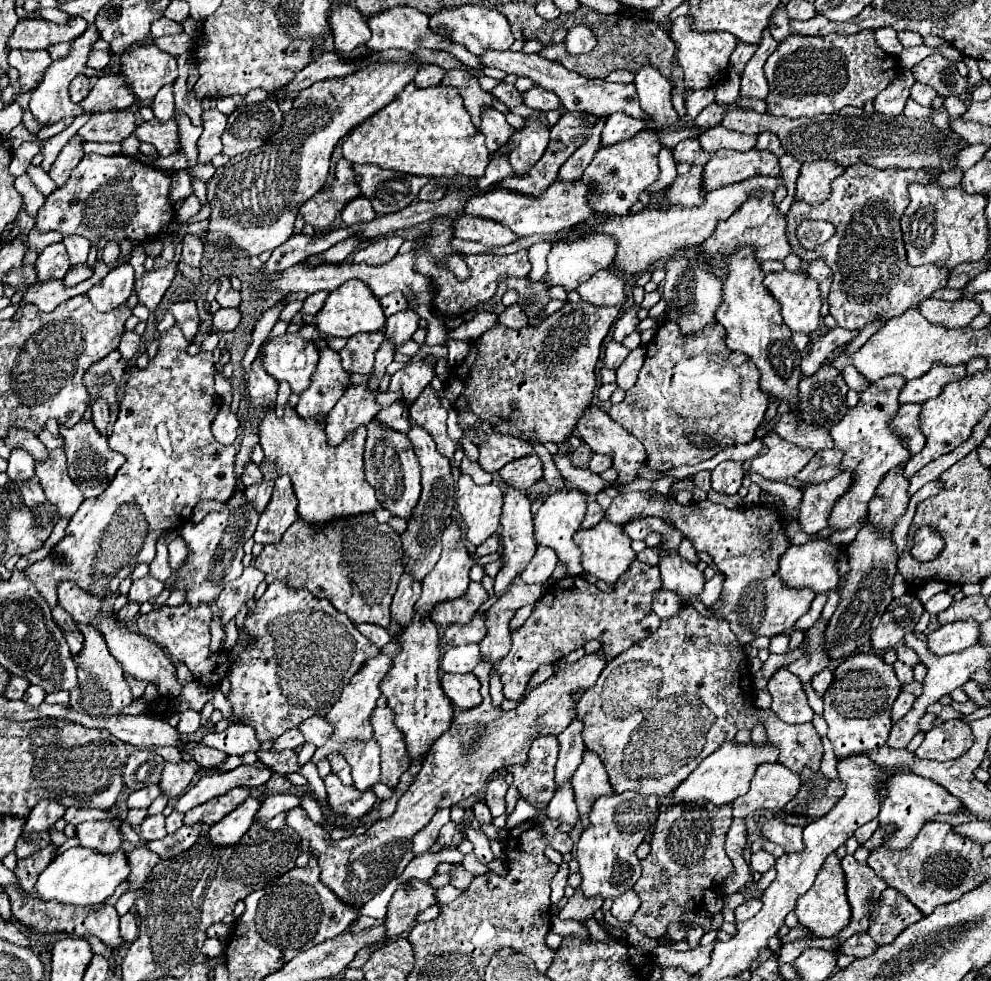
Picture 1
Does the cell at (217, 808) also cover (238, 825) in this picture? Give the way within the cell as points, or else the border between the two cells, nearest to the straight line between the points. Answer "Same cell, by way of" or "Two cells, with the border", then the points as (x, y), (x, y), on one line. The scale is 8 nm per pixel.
Two cells, with the border (209, 828), (212, 828), (212, 825), (224, 819), (226, 815), (229, 815), (251, 796)

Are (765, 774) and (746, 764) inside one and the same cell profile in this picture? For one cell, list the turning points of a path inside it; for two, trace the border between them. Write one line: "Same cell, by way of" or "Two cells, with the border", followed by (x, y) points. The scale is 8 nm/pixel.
Two cells, with the border (731, 804), (734, 799), (740, 798), (748, 792), (756, 769), (760, 765), (779, 762)

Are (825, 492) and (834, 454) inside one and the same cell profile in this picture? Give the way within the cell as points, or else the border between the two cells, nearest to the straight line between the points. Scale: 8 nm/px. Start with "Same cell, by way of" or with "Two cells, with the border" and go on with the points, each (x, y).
Two cells, with the border (804, 492), (808, 487), (828, 482), (830, 479), (832, 479), (832, 477), (839, 475), (841, 472)

